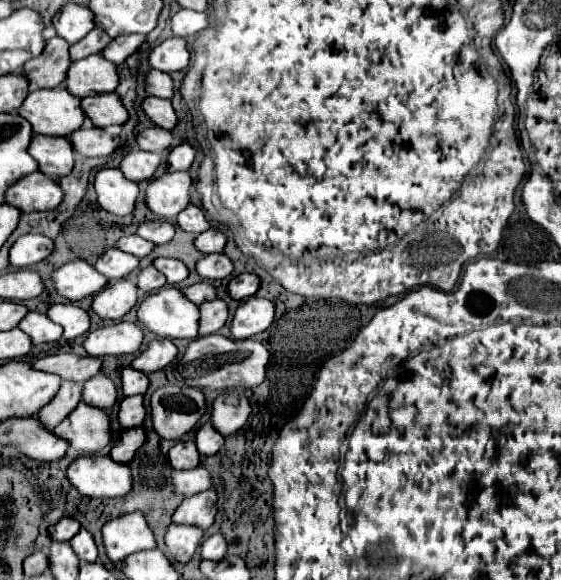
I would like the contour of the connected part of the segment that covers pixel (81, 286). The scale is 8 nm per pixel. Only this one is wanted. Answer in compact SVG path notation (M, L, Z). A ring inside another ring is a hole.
M75 259L55 269L51 273L51 281L53 281L57 295L69 301L79 301L83 297L99 293L105 287L107 277L97 273L87 261Z

